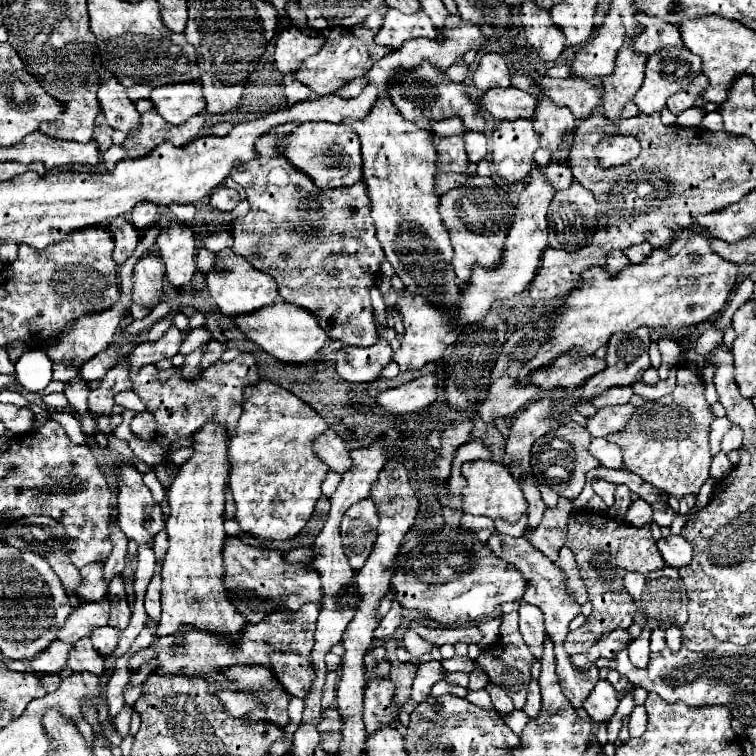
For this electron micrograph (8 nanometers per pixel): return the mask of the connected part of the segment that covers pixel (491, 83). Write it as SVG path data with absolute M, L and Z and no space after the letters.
M488 53L478 61L478 67L472 75L474 87L478 87L482 93L496 89L496 87L510 87L510 71L504 63L504 59L498 53Z

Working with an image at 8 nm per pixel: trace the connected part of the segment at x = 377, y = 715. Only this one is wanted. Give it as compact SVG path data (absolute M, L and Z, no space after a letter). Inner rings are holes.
M372 679L364 691L364 727L366 733L374 733L382 727L394 727L396 719L390 709L394 695L394 683L390 679Z

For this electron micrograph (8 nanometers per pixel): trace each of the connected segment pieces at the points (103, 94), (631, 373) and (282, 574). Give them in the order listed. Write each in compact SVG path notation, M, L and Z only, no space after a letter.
M100 69L98 75L100 75L98 101L100 101L100 107L102 107L108 123L114 129L120 129L124 133L134 131L138 127L140 115L138 115L134 103L126 97L126 89L106 69Z
M646 327L632 333L614 333L608 341L608 367L584 383L582 399L592 399L610 387L640 381L642 373L650 367L648 347L650 335Z
M226 537L224 541L224 587L228 599L234 603L250 623L262 621L274 611L298 611L304 603L322 605L324 589L320 583L320 571L306 567L304 563L286 563L282 551L252 547L240 537Z

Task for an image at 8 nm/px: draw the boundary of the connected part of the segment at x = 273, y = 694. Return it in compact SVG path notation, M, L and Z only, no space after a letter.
M230 665L218 669L228 681L236 683L238 693L254 695L266 709L266 721L276 727L284 727L288 723L288 701L290 693L278 683L274 673L266 665Z

